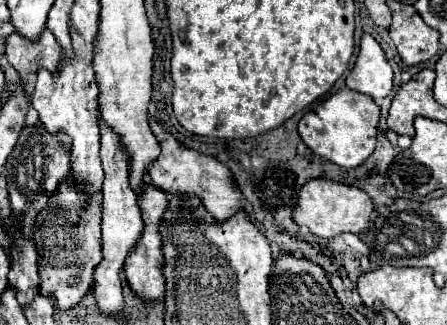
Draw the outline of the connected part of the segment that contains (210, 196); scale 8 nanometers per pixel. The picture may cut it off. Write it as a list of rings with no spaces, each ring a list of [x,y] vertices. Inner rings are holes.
[[[153,116],[149,118],[149,124],[151,124],[155,138],[159,140],[159,146],[161,146],[161,154],[149,164],[149,172],[147,172],[149,180],[157,188],[161,188],[167,194],[197,194],[197,196],[201,196],[205,208],[217,220],[225,220],[233,212],[243,210],[243,204],[235,190],[235,180],[231,178],[231,172],[221,162],[217,162],[213,156],[205,156],[197,150],[189,150],[183,144],[179,144],[175,140],[175,136],[171,136]]]

